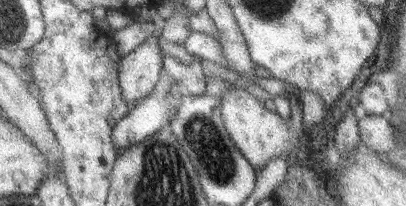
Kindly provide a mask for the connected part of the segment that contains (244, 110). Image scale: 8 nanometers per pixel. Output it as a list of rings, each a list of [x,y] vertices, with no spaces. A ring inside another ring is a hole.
[[[239,85],[236,89],[229,89],[219,97],[219,111],[223,118],[223,126],[228,130],[232,142],[241,152],[241,155],[254,169],[262,169],[266,162],[274,157],[285,155],[287,159],[294,160],[295,153],[301,149],[304,137],[302,103],[296,101],[296,111],[292,113],[292,119],[284,120],[276,113],[274,115],[262,103],[261,97],[248,87]]]

